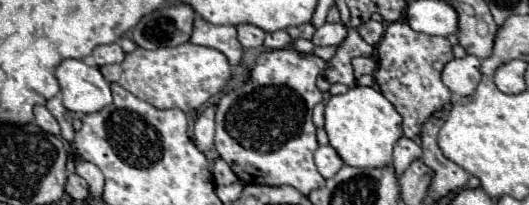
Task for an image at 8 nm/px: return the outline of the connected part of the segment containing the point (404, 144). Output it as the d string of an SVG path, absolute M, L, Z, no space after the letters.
M402 136L394 146L394 164L392 166L394 166L396 174L400 176L410 166L410 162L416 160L416 158L422 158L420 144L416 140L410 140L410 138Z

